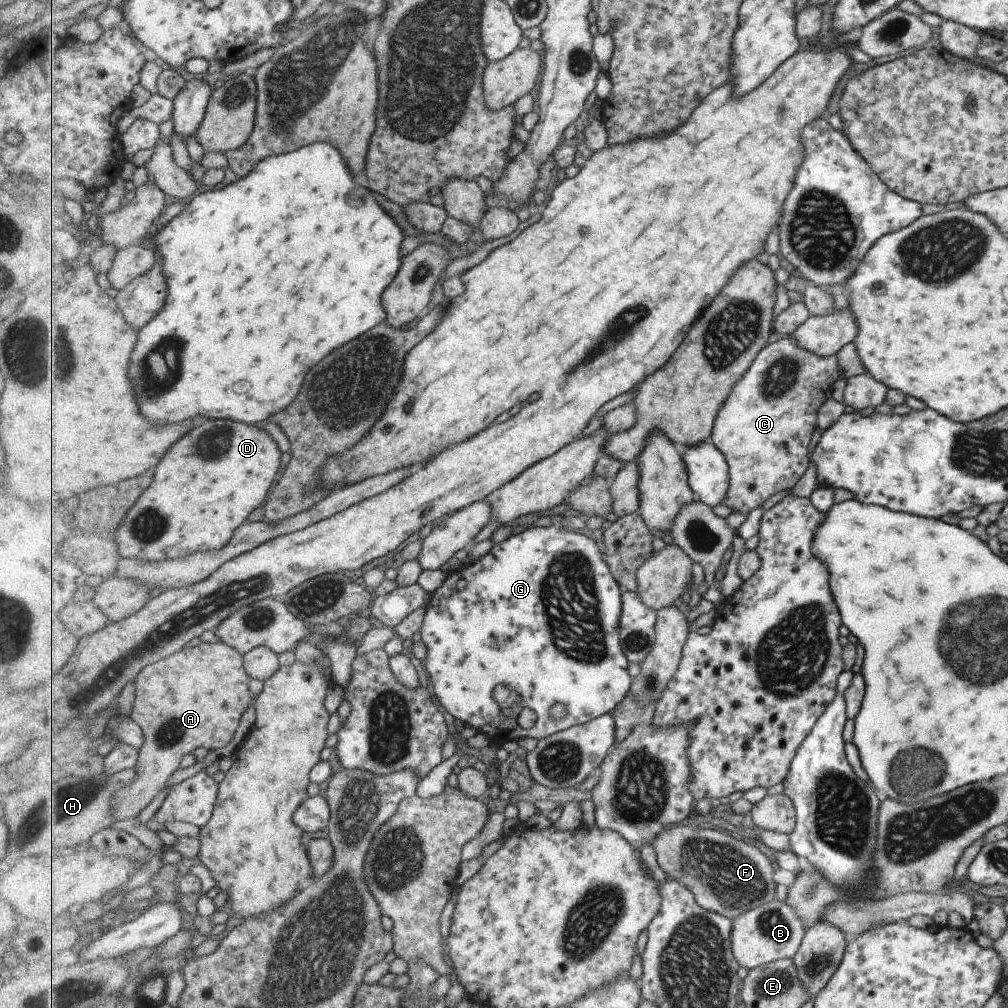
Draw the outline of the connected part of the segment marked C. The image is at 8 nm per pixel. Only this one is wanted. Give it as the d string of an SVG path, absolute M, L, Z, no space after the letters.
M792 337L784 338L778 342L769 344L758 358L755 360L755 363L750 370L741 378L741 381L738 381L738 384L734 386L733 393L728 397L728 400L724 403L722 410L720 411L719 417L717 418L717 423L715 424L715 429L713 430L713 435L711 440L714 441L714 444L717 444L719 449L722 449L722 452L725 453L726 458L729 460L731 466L731 487L729 490L729 500L724 501L723 504L729 506L734 510L734 512L745 512L750 514L752 510L756 510L758 506L762 506L766 500L770 500L774 494L778 492L784 492L784 490L794 490L798 486L798 482L802 480L802 476L810 470L810 447L813 442L813 430L814 424L816 424L816 414L820 410L822 404L834 384L834 380L839 378L840 370L838 370L838 364L836 364L836 355L829 357L819 357L813 354L810 354L810 351L803 349L796 342L796 339Z

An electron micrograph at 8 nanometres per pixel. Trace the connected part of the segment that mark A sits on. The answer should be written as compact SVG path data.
M225 641L202 642L199 646L186 647L176 655L151 664L141 672L136 680L136 704L132 717L144 730L145 744L141 749L135 781L120 792L115 792L111 810L115 822L138 818L144 808L148 808L158 798L170 776L182 766L182 758L186 754L193 753L200 746L208 750L222 750L232 742L236 730L240 728L244 712L256 701L250 688L252 679L245 667L245 655Z

